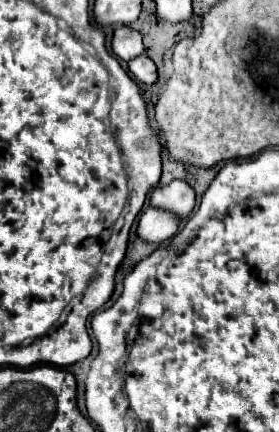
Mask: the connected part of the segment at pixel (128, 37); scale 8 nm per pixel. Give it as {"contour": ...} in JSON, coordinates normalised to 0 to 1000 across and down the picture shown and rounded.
{"contour":[[[434,60],[412,69],[412,83],[405,83],[405,97],[398,97],[398,111],[405,111],[405,125],[448,144],[462,144],[470,134],[498,130],[520,120],[520,106],[513,106],[513,88],[505,88],[505,74],[462,65],[462,60]]]}

